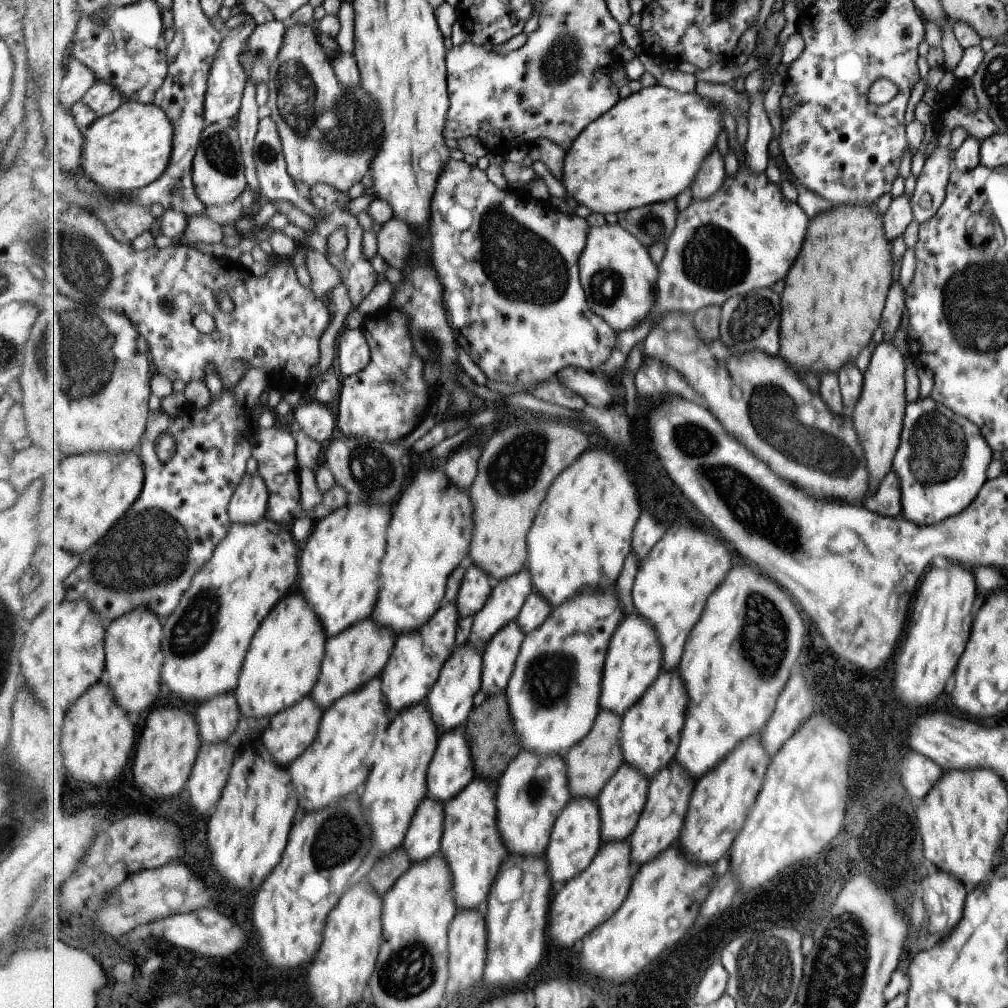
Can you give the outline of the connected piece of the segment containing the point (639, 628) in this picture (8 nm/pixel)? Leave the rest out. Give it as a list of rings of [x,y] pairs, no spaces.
[[[638,611],[631,612],[619,625],[618,631],[611,639],[610,651],[606,658],[606,671],[603,675],[601,710],[605,708],[623,717],[654,686],[654,682],[662,674],[665,655],[655,626]]]

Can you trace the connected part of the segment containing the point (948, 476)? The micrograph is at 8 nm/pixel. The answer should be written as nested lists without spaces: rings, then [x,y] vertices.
[[[931,396],[906,403],[899,444],[892,460],[892,468],[899,478],[901,516],[921,526],[921,524],[939,524],[941,520],[959,514],[969,506],[986,481],[986,468],[994,456],[975,424],[951,412],[943,404],[937,404]]]

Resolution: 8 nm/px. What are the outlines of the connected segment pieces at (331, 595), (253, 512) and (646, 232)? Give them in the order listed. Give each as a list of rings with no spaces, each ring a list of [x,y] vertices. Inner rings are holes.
[[[348,502],[345,508],[335,510],[323,519],[316,519],[316,525],[303,550],[303,576],[299,576],[301,592],[311,600],[311,608],[323,616],[327,624],[327,636],[337,636],[343,630],[369,618],[377,604],[381,588],[381,558],[387,546],[387,528],[391,522],[389,506]]]
[[[247,473],[230,502],[232,522],[253,524],[266,518],[269,492],[261,474]]]
[[[677,200],[651,204],[651,206],[619,214],[619,222],[627,232],[631,232],[645,248],[649,248],[659,238],[666,240],[673,234],[678,220]]]

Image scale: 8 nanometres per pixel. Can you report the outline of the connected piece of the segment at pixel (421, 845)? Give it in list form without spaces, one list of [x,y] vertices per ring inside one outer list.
[[[428,795],[415,812],[404,840],[411,863],[425,862],[440,852],[445,830],[445,807],[443,802]]]

